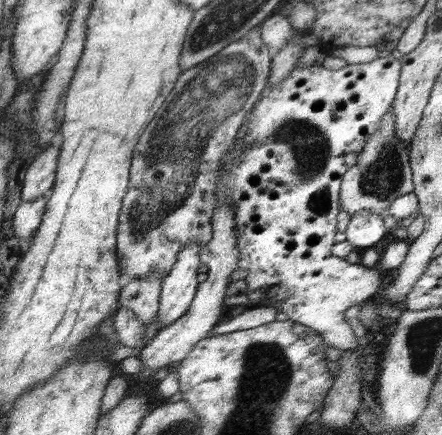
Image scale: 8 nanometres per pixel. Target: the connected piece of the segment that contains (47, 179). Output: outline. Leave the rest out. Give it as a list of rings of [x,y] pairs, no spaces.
[[[50,145],[36,155],[26,170],[22,184],[22,201],[33,201],[46,196],[56,182],[60,148]]]

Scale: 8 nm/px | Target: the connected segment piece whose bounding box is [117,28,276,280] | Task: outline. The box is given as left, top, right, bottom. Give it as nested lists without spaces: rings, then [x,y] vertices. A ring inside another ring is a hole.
[[[255,28],[241,39],[230,43],[222,50],[219,50],[216,55],[211,56],[211,58],[205,60],[204,63],[197,64],[195,67],[181,71],[181,76],[173,88],[173,92],[171,92],[169,98],[166,99],[161,110],[157,112],[156,118],[149,123],[144,134],[141,135],[132,158],[128,191],[125,194],[124,202],[121,206],[120,223],[117,227],[117,252],[121,256],[121,272],[125,274],[128,279],[136,280],[136,278],[146,278],[146,276],[152,274],[152,272],[160,274],[160,278],[164,279],[173,271],[174,263],[177,262],[177,256],[180,254],[182,248],[186,248],[189,244],[200,244],[200,246],[205,246],[213,239],[213,216],[214,211],[216,210],[216,205],[214,203],[217,202],[215,199],[215,190],[217,190],[217,182],[219,181],[221,159],[223,158],[223,154],[237,142],[242,126],[247,120],[247,115],[250,114],[266,91],[267,84],[269,83],[269,72],[272,70],[273,56],[275,53],[276,52],[271,46],[268,46],[263,41],[260,29]]]

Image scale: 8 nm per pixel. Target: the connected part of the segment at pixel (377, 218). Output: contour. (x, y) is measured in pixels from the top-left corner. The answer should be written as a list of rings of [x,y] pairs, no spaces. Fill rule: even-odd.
[[[358,212],[352,216],[346,228],[346,241],[356,250],[367,250],[380,242],[386,236],[384,226],[384,214],[372,214],[372,212]]]

